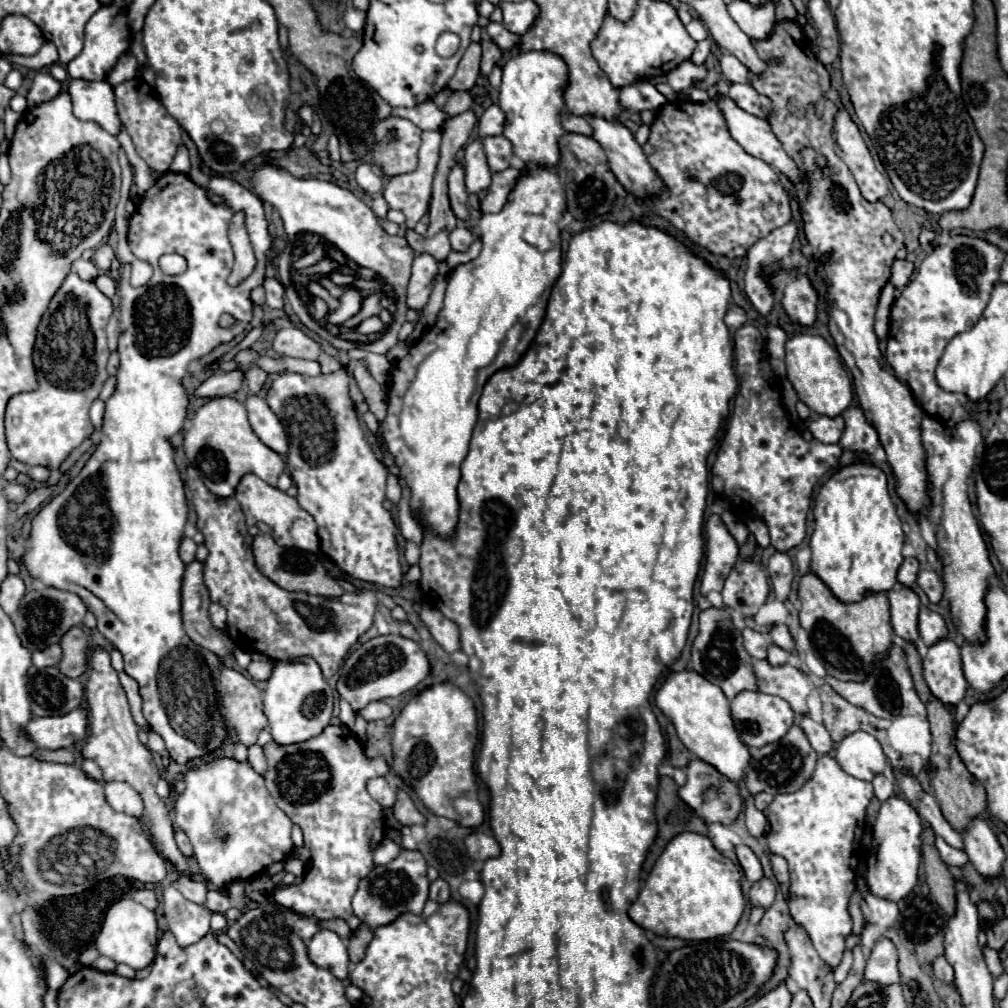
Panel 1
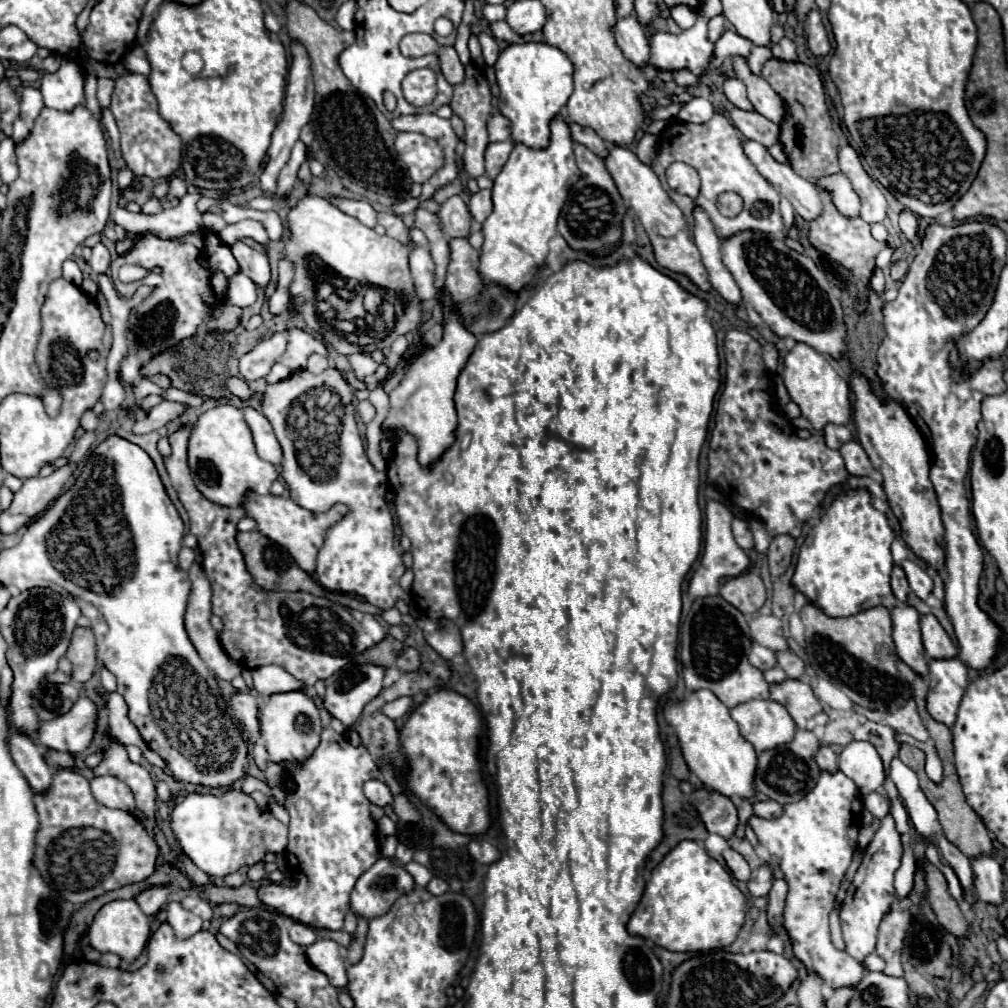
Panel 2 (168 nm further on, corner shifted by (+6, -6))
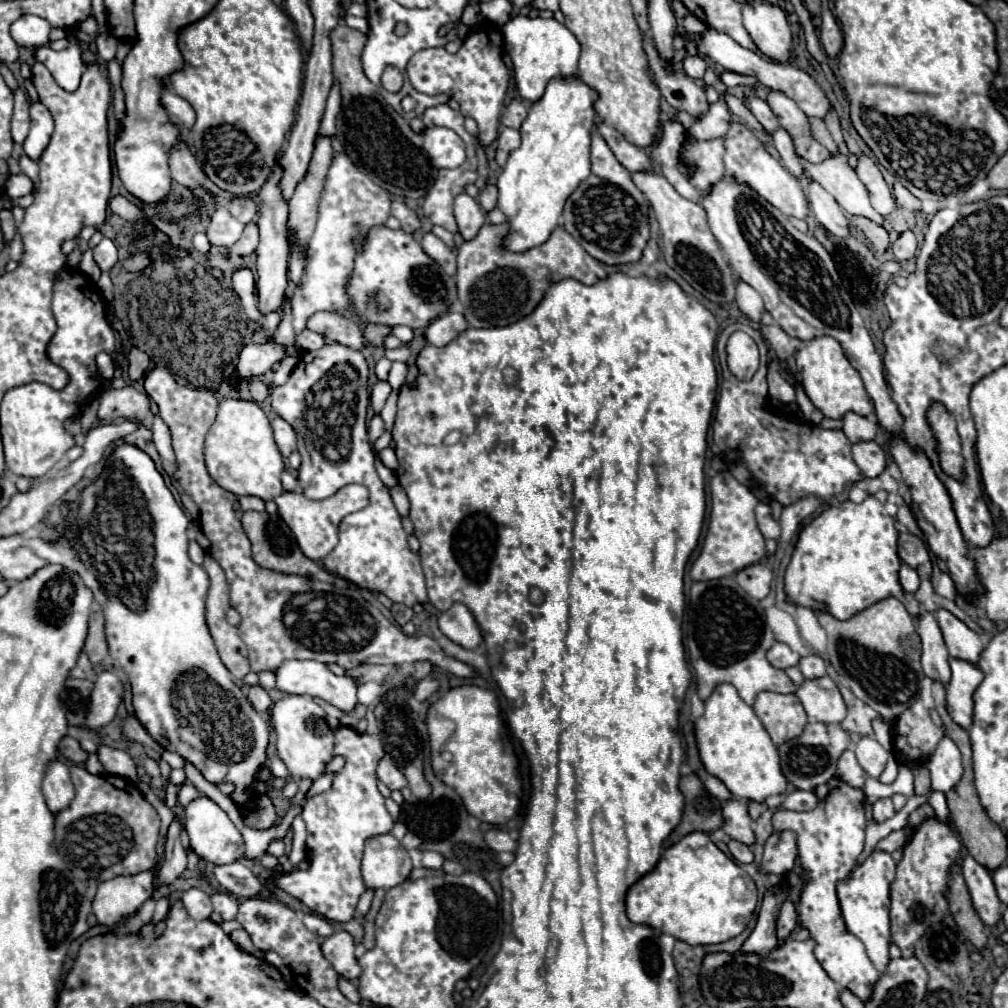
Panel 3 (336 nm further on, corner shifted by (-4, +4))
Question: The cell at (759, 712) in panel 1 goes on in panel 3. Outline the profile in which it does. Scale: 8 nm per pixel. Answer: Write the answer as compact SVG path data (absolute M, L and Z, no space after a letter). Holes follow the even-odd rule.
M762 691L756 695L754 711L776 745L800 735L808 723L806 711L796 695Z

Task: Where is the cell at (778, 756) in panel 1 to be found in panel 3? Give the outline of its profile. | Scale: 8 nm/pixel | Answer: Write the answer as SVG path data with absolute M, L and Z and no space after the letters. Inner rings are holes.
M810 721L800 737L778 745L782 773L788 779L788 783L792 783L796 789L812 791L820 783L826 783L836 775L836 761L844 747L850 747L850 737L840 725Z

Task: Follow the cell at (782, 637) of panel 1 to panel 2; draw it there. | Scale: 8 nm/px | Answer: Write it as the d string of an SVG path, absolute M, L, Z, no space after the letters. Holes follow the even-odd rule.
M792 651L776 653L776 657L778 657L778 667L782 667L790 679L800 679L804 675L804 661Z

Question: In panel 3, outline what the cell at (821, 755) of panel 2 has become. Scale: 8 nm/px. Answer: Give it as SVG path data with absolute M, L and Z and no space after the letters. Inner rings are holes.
M846 749L846 751L840 755L840 759L838 759L838 777L844 779L846 783L852 783L854 787L860 787L860 789L864 787L866 773L864 773L862 767L858 765L852 749Z

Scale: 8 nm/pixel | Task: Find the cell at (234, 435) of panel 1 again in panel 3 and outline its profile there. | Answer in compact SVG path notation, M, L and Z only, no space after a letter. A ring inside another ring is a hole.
M224 399L218 405L214 425L206 435L206 469L212 479L226 491L236 495L256 495L270 501L284 493L280 475L284 471L284 459L274 443L272 427L266 413L254 401Z

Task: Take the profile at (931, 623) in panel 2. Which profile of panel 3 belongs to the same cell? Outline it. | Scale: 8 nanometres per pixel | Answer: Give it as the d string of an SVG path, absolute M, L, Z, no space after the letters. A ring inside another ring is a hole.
M938 609L936 619L938 619L940 631L944 635L944 643L948 647L950 657L968 659L970 663L976 663L982 653L980 637L946 609Z

